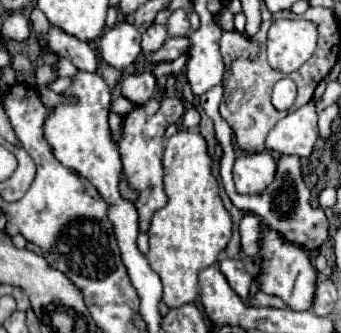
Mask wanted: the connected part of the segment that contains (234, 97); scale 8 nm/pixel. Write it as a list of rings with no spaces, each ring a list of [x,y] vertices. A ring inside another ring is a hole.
[[[271,20],[263,22],[259,34],[253,40],[247,40],[245,34],[239,34],[235,30],[223,32],[223,36],[221,36],[221,54],[225,56],[225,80],[223,80],[225,94],[223,94],[219,112],[233,128],[239,148],[245,152],[251,152],[251,154],[265,150],[267,132],[281,118],[281,112],[275,110],[271,104],[271,88],[279,80],[279,72],[275,72],[275,70],[271,70],[271,66],[267,66],[265,34],[267,34],[269,26],[271,26]]]

